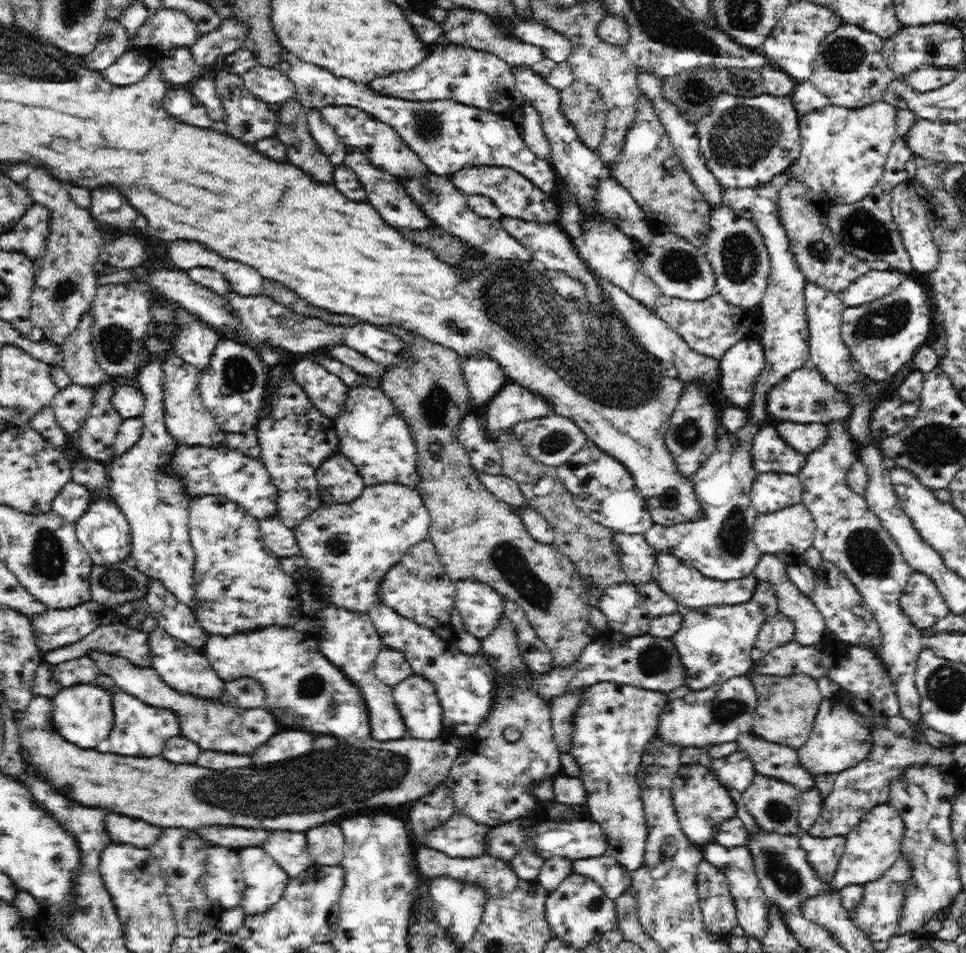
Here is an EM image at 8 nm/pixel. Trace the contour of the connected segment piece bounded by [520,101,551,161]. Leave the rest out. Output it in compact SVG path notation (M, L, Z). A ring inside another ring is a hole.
M528 101L524 104L524 111L521 118L522 138L531 148L531 151L542 160L549 160L551 148L547 136L542 128L542 117L538 110Z

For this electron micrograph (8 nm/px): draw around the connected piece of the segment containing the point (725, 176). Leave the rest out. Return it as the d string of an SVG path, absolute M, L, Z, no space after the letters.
M722 92L715 98L712 110L698 120L699 147L707 160L707 167L719 181L720 188L747 189L766 184L773 176L787 172L790 165L800 156L800 114L794 109L789 97L761 93L757 97L743 98Z

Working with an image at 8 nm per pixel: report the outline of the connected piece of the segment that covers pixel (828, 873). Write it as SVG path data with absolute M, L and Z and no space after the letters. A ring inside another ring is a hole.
M799 833L801 848L806 852L807 860L816 871L818 879L827 884L835 878L840 860L847 844L845 836L831 836L817 839L809 833Z

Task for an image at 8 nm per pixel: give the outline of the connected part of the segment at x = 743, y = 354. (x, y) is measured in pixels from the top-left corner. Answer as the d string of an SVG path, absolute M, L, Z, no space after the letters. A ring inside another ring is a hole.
M745 339L726 351L720 359L720 373L723 374L723 379L719 385L719 392L723 398L718 401L724 402L724 406L746 409L752 401L754 388L764 370L765 362L762 340Z

